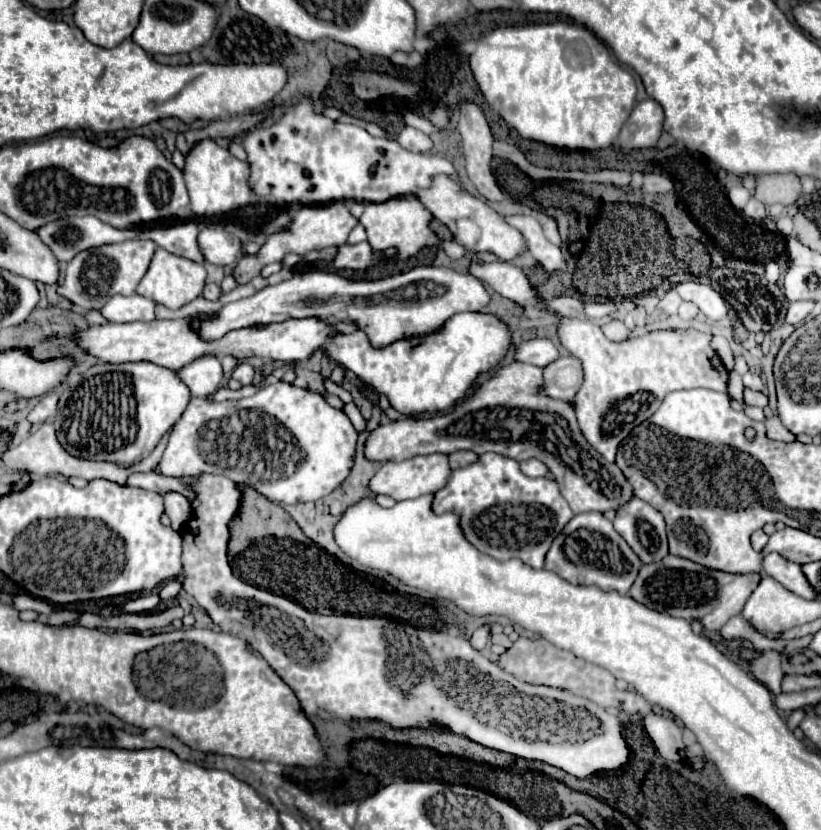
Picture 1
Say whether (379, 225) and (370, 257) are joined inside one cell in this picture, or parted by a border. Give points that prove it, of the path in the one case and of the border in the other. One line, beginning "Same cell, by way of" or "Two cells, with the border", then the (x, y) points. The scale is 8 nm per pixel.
Two cells, with the border (367, 241), (370, 243), (370, 246), (375, 251), (378, 252), (387, 249), (395, 249), (395, 254), (393, 256), (385, 257), (383, 259)

